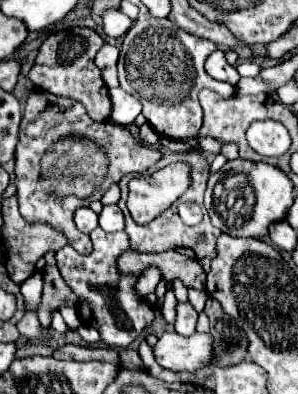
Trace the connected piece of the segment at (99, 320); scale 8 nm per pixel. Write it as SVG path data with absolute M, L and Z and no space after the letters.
M98 227L90 233L90 239L94 243L94 251L90 255L80 255L70 245L62 247L56 253L58 269L66 285L78 297L78 313L82 323L88 321L92 327L96 327L108 347L128 347L148 325L154 323L154 307L148 305L146 299L136 291L134 285L138 283L138 275L122 273L118 269L118 257L130 249L128 235L124 231L106 233Z

